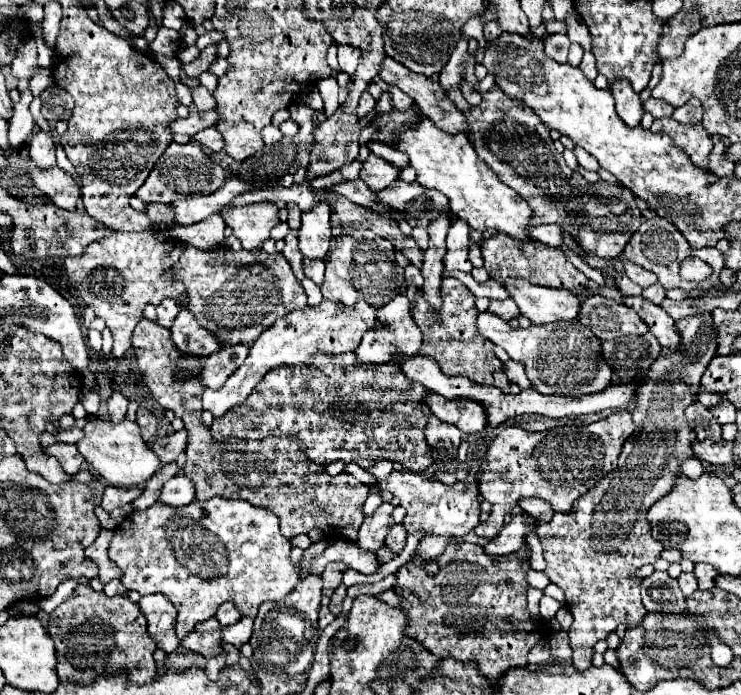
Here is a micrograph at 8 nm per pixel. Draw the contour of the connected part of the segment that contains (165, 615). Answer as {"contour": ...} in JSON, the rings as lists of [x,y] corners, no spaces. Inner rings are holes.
{"contour":[[[147,595],[141,597],[139,607],[147,619],[147,629],[155,639],[157,647],[165,653],[175,653],[179,647],[179,639],[175,633],[175,607],[163,595]]]}

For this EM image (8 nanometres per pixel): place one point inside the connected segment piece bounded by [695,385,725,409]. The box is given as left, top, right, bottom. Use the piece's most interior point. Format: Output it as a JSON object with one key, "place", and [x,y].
{"place":[708,399]}

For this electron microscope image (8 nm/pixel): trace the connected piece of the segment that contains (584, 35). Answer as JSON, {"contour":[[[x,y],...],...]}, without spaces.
{"contour":[[[571,13],[567,17],[567,37],[573,43],[579,43],[585,51],[591,51],[591,35],[587,31],[587,25],[581,21],[581,17],[577,13]]]}

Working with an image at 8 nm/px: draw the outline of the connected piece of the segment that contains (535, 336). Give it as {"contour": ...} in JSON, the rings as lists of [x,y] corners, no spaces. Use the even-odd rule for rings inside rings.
{"contour":[[[481,311],[477,317],[479,333],[491,343],[503,347],[511,359],[525,367],[531,385],[545,395],[589,395],[611,383],[611,369],[603,363],[601,341],[581,323],[547,323],[531,325],[529,329],[513,329],[507,321],[491,311]]]}

